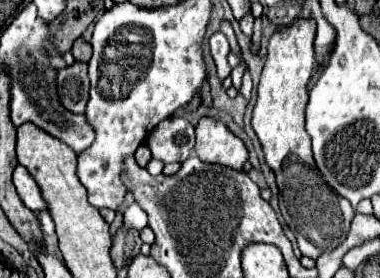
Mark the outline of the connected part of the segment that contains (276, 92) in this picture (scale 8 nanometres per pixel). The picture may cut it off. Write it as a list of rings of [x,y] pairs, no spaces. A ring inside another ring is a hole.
[[[297,17],[293,23],[279,27],[269,43],[267,43],[267,59],[265,59],[265,67],[261,73],[261,81],[259,81],[259,99],[255,103],[253,109],[253,119],[251,125],[263,145],[265,151],[265,161],[267,165],[275,171],[277,175],[277,185],[279,185],[279,209],[281,215],[285,219],[285,223],[289,225],[289,229],[293,231],[293,235],[297,237],[299,249],[303,255],[317,259],[321,253],[333,251],[345,237],[351,225],[351,219],[355,215],[355,211],[351,209],[351,203],[341,203],[339,195],[327,185],[327,181],[323,179],[323,175],[319,175],[319,169],[315,167],[313,155],[311,155],[311,139],[305,131],[305,105],[307,105],[307,83],[311,79],[311,73],[315,69],[315,19],[313,17]]]

